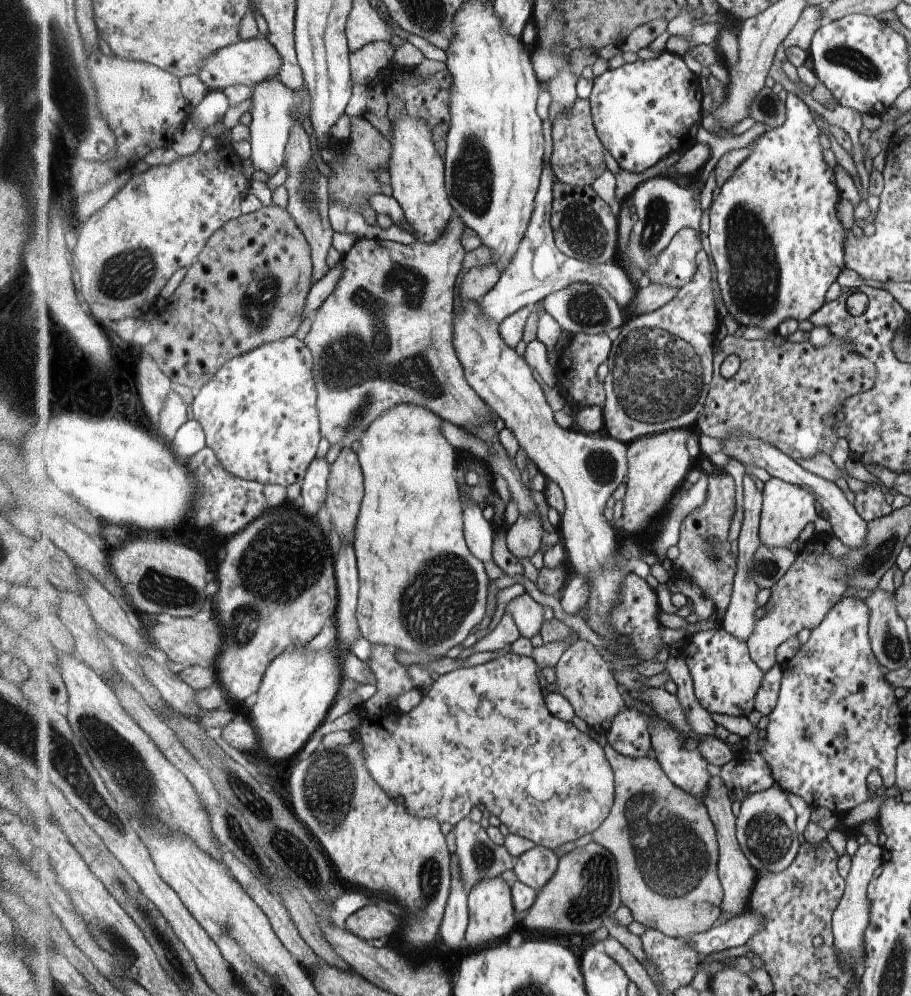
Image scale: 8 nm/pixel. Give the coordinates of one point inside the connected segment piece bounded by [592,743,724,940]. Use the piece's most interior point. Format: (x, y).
(674, 840)

